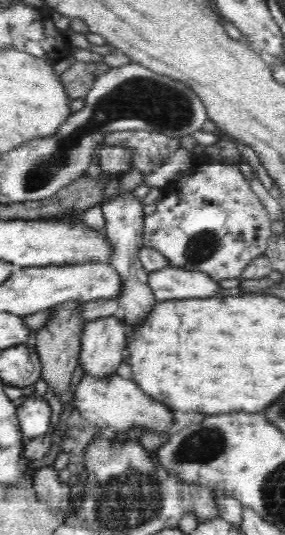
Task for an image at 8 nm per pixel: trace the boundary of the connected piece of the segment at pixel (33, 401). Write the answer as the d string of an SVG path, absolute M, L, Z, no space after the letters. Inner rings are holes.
M35 393L17 402L16 414L24 440L46 435L50 426L50 405Z

